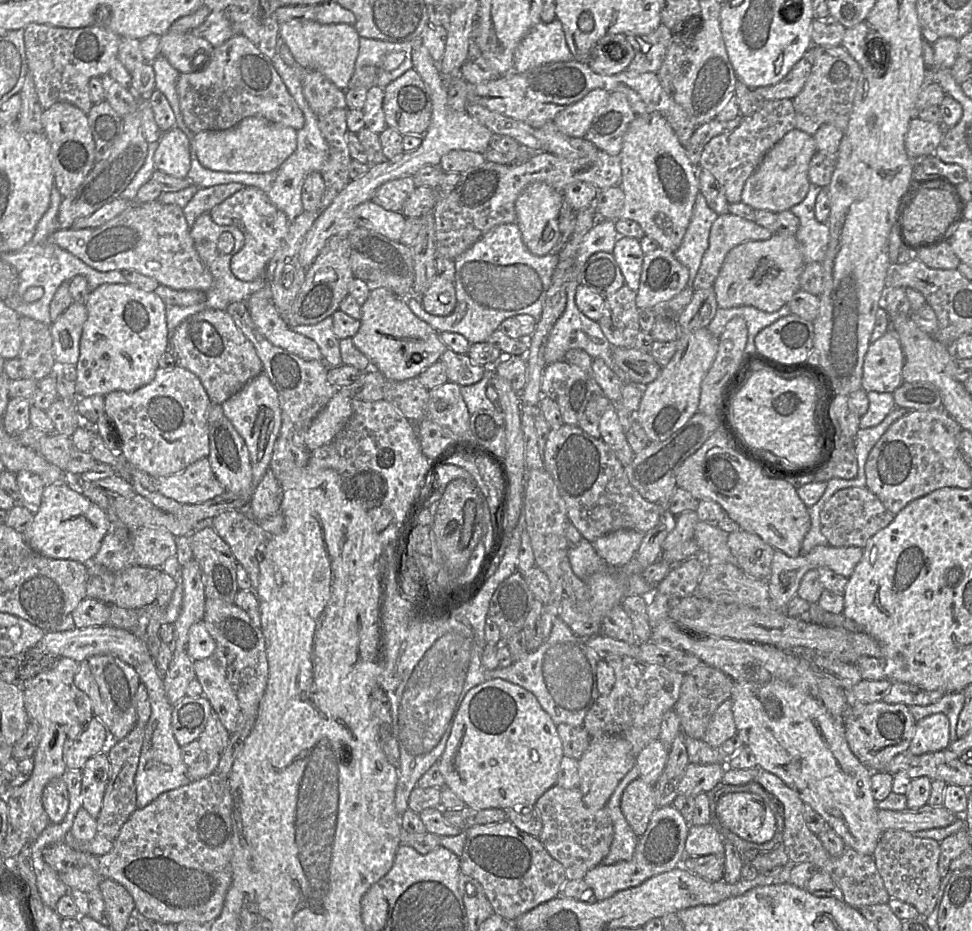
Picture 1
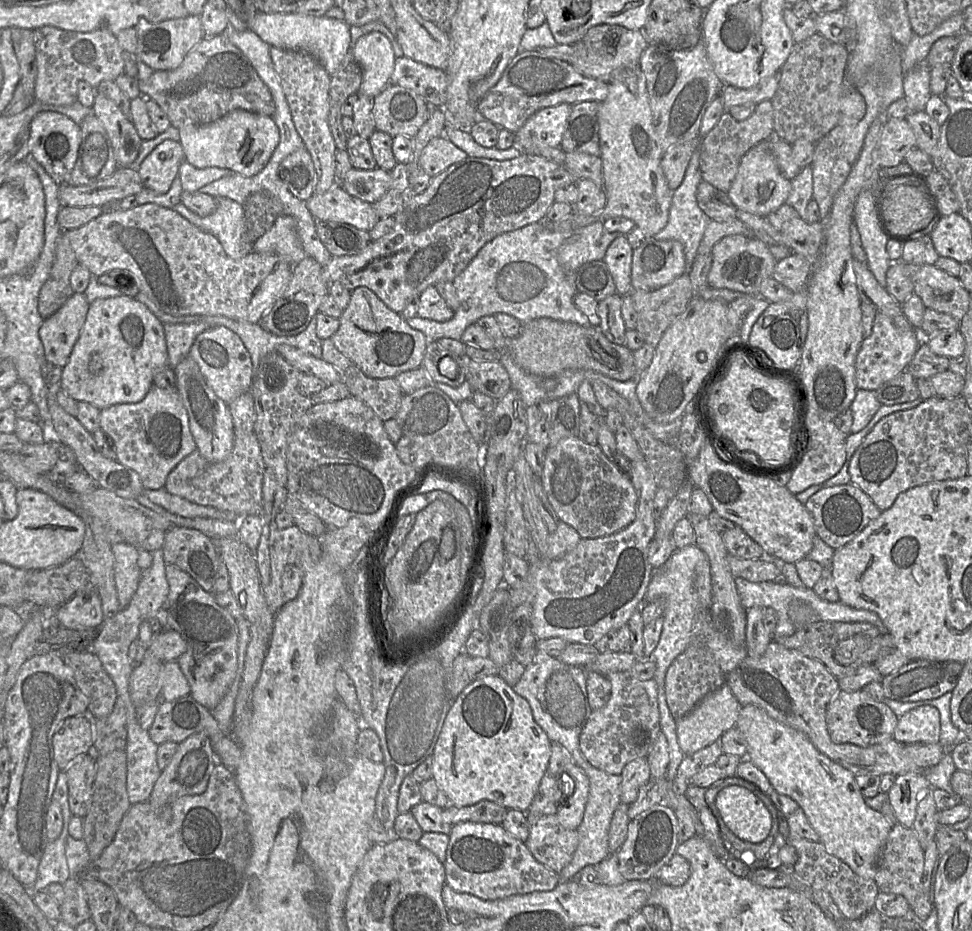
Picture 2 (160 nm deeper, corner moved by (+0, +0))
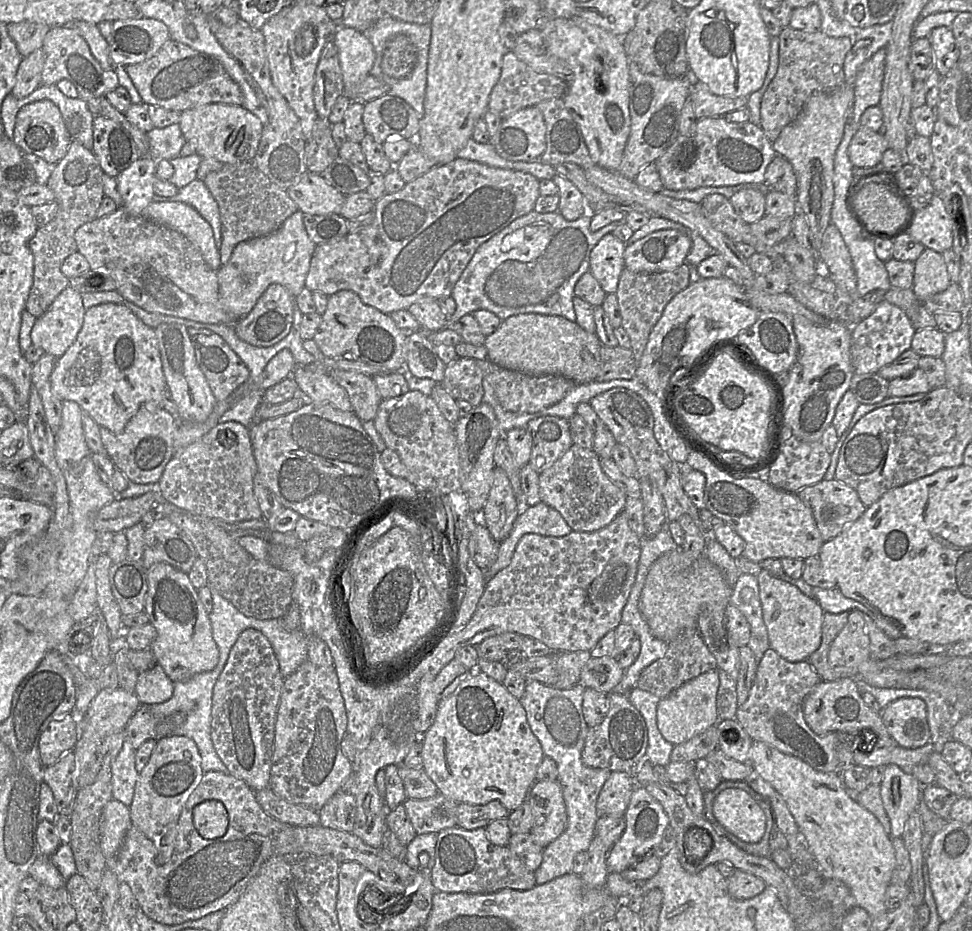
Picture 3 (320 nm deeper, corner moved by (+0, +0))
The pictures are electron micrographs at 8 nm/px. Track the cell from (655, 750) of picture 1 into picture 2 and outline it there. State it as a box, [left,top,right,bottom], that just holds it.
[620,757,651,805]

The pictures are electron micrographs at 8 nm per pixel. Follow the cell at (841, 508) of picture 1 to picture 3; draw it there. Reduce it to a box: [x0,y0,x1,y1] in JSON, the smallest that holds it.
[797,479,867,542]

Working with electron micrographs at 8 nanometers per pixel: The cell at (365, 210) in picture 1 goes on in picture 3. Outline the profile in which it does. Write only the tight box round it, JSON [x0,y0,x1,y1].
[285,172,345,215]

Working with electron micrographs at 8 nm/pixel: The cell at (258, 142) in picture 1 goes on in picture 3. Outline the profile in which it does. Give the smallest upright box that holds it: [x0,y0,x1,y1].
[178,103,263,163]

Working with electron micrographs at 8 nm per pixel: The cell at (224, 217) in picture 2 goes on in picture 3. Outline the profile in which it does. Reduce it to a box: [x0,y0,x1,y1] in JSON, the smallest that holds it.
[152,180,221,249]

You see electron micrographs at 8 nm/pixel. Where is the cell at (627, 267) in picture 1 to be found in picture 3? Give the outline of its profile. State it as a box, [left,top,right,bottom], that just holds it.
[589,233,626,294]

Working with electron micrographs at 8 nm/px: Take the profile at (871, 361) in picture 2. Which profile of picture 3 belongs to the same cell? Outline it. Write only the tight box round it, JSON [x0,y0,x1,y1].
[850,300,916,373]

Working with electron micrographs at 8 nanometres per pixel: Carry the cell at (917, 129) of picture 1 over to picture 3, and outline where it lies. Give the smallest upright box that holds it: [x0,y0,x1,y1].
[848,127,887,168]

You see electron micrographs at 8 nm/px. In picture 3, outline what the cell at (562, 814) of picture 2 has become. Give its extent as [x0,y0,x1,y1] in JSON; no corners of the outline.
[526,780,567,848]

